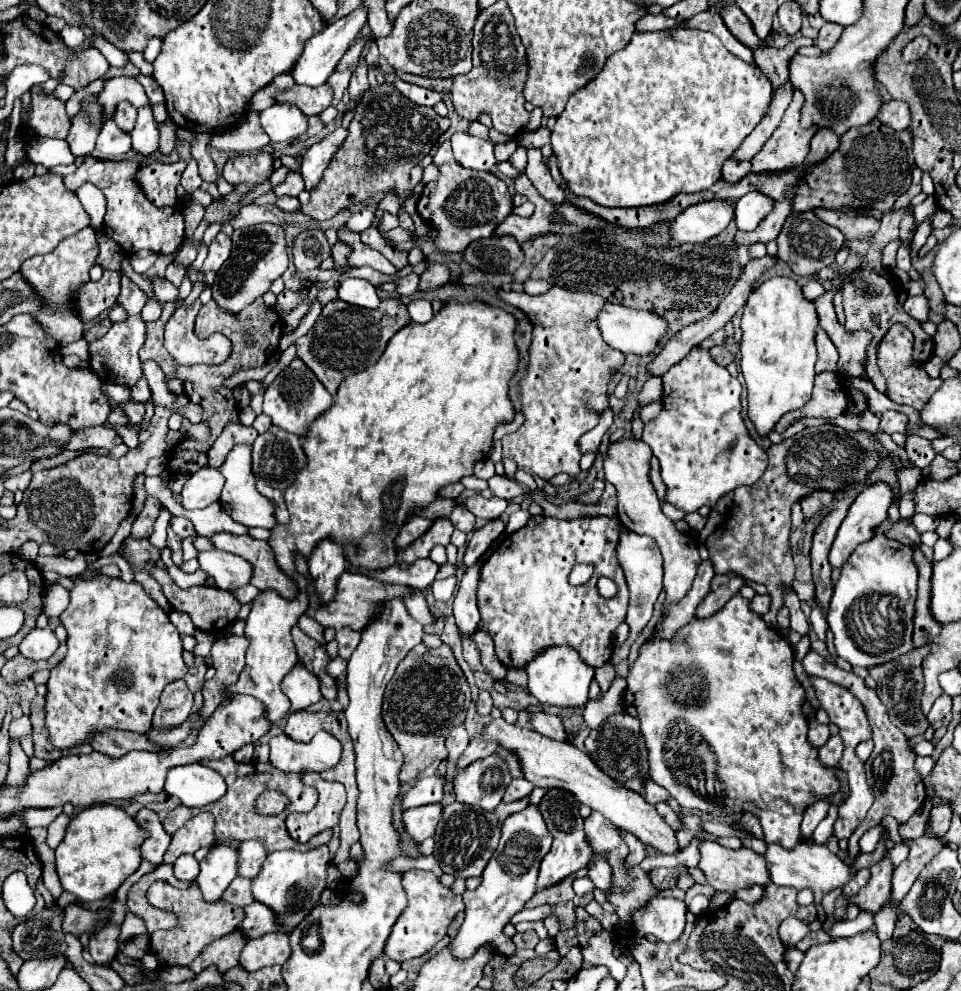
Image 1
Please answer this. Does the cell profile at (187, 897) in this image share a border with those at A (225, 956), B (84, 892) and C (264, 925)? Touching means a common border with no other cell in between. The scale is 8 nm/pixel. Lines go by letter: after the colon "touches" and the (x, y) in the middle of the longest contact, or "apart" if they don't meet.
A: touches (211, 942)
B: apart
C: touches (243, 917)

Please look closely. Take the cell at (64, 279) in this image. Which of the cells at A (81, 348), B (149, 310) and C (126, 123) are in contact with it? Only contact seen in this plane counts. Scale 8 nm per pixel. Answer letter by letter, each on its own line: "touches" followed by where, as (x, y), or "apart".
A: touches (72, 342)
B: apart
C: apart

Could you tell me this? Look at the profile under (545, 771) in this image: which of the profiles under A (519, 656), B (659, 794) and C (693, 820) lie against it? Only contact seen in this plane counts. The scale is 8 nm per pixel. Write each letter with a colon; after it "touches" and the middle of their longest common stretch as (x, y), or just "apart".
A: apart
B: touches (647, 801)
C: touches (676, 841)

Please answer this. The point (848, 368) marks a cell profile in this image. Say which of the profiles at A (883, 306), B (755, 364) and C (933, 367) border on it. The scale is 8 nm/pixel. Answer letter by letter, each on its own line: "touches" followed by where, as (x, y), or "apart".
A: touches (866, 346)
B: touches (817, 313)
C: apart

